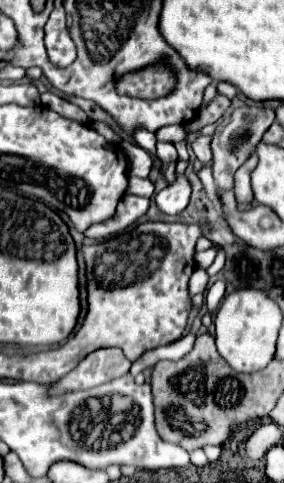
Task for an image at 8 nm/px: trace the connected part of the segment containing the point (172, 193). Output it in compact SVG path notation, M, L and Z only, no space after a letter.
M178 160L178 166L176 166L176 172L178 172L178 178L174 184L166 186L164 190L160 190L156 194L156 206L162 210L162 212L168 212L168 214L178 214L182 212L186 206L188 206L188 200L190 200L190 184L188 180L184 178L184 168L186 168L186 162Z

